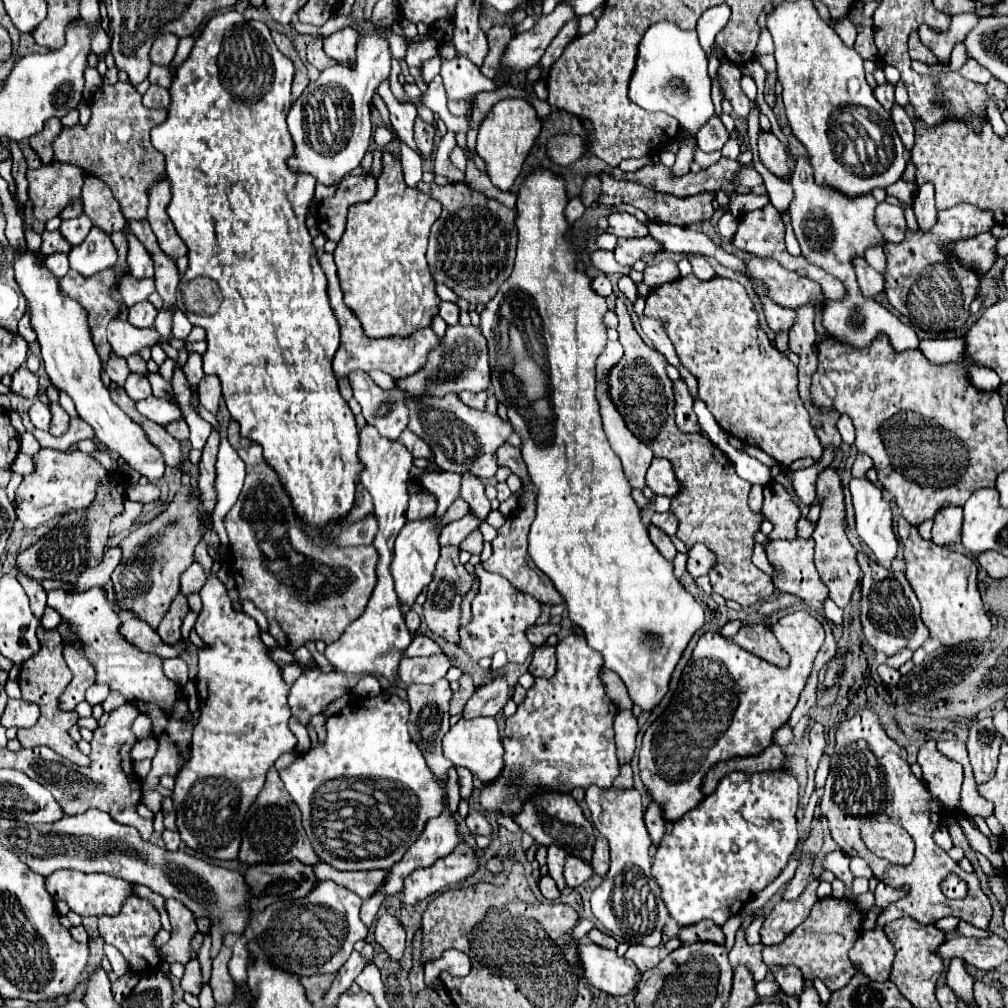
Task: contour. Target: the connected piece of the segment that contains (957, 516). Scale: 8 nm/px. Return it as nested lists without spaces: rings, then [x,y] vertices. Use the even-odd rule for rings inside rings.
[[[942,506],[934,516],[932,542],[938,546],[946,546],[952,542],[960,542],[962,530],[962,508],[960,506]]]

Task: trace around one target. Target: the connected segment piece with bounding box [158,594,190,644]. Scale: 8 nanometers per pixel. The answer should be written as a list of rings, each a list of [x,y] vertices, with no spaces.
[[[178,594],[166,614],[166,618],[160,622],[158,626],[158,634],[160,638],[166,642],[166,644],[178,644],[182,640],[180,636],[180,626],[182,626],[182,620],[184,616],[188,614],[188,602],[186,602],[186,596],[184,594]]]

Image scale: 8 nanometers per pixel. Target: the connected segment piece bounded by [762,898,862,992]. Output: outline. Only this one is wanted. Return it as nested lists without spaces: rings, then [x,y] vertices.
[[[824,898],[814,904],[810,916],[800,926],[796,926],[780,942],[780,946],[764,946],[762,956],[768,966],[794,964],[802,970],[804,978],[808,980],[822,978],[824,984],[834,992],[846,986],[856,972],[852,962],[848,960],[848,950],[854,946],[860,932],[862,932],[862,914],[854,904],[850,904],[848,900]]]

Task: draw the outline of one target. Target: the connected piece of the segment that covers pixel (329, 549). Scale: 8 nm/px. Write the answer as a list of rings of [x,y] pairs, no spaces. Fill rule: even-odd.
[[[252,444],[250,448],[238,450],[238,454],[246,464],[246,480],[236,504],[224,516],[224,526],[230,538],[234,580],[240,598],[252,600],[266,614],[270,634],[286,650],[294,650],[306,640],[324,640],[326,644],[338,640],[344,628],[366,610],[370,594],[376,586],[378,552],[374,550],[374,546],[338,548],[310,540],[304,534],[302,524],[298,522],[290,506],[290,498],[282,490],[276,472],[264,462],[262,448],[258,444]]]

